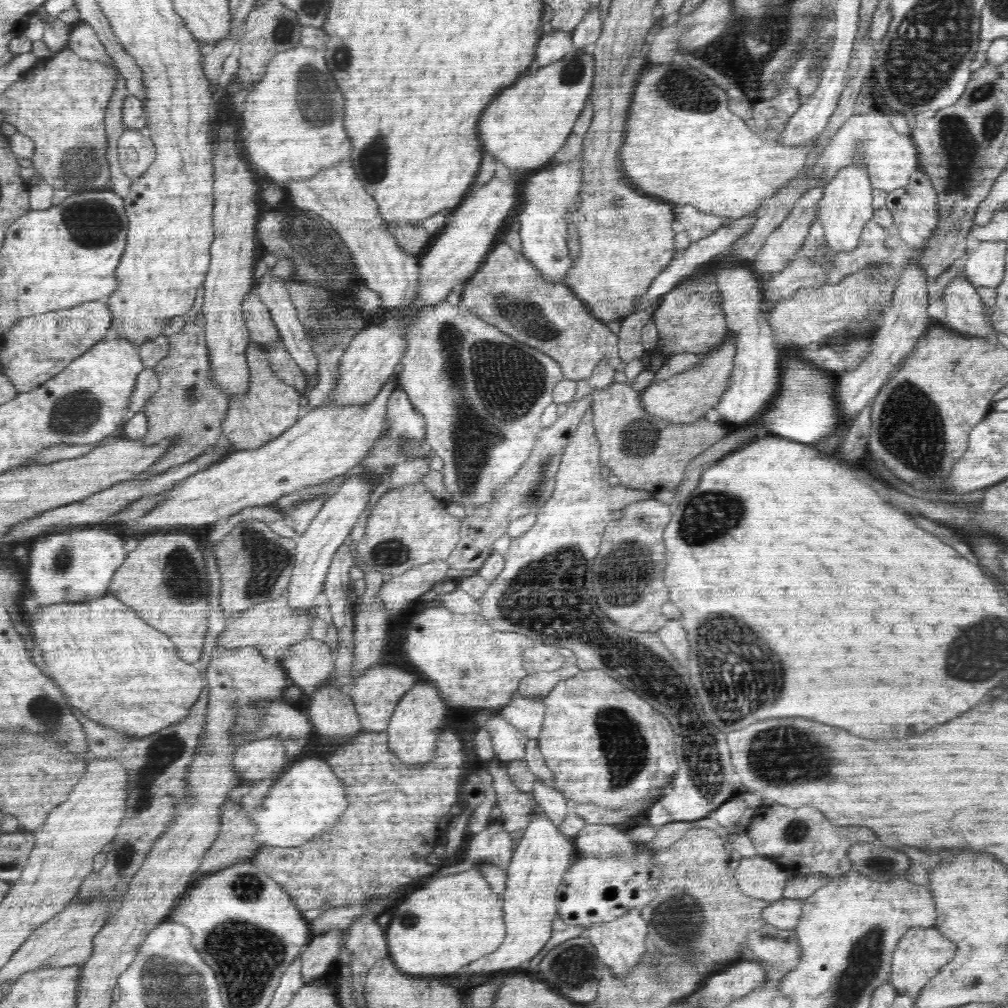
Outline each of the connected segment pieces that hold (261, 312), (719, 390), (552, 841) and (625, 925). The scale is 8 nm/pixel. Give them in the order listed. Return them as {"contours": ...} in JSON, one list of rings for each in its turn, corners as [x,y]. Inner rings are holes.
{"contours":[[[[254,292],[246,294],[242,300],[242,310],[252,344],[267,346],[281,338],[267,306]]],[[[729,335],[727,338],[717,348],[704,354],[704,360],[700,364],[646,387],[641,394],[642,409],[666,423],[690,425],[699,419],[713,417],[716,406],[729,386],[734,366],[735,340]]],[[[538,806],[538,812],[534,816],[534,820],[529,820],[526,830],[519,845],[515,848],[511,862],[507,867],[506,892],[504,892],[504,922],[506,922],[506,938],[502,942],[502,946],[488,954],[486,958],[480,958],[478,962],[472,962],[470,966],[464,966],[462,970],[462,980],[470,980],[470,976],[474,974],[488,974],[488,972],[496,972],[496,970],[512,970],[512,974],[516,970],[520,970],[522,966],[527,966],[528,962],[542,950],[552,934],[552,920],[557,913],[557,889],[560,887],[564,874],[573,864],[575,855],[579,851],[576,850],[575,842],[572,837],[562,834],[558,827],[545,815],[543,810]]],[[[633,909],[616,920],[602,923],[602,925],[596,924],[590,928],[588,938],[606,968],[613,972],[614,976],[624,978],[626,974],[630,974],[630,970],[633,970],[634,966],[638,966],[638,962],[642,960],[642,956],[646,952],[647,925],[641,917],[640,909]]]]}

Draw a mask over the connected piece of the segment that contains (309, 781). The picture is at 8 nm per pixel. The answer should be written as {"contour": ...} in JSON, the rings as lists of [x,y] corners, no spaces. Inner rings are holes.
{"contour":[[[296,758],[284,770],[284,776],[276,779],[276,784],[269,788],[270,792],[264,798],[262,808],[250,816],[260,830],[254,840],[280,848],[302,846],[304,842],[312,840],[318,832],[335,827],[348,806],[345,786],[324,760]]]}

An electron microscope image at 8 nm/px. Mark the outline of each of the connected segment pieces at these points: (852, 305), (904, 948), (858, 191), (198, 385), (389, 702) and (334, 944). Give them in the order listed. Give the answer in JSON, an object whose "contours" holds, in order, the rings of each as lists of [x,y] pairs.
{"contours":[[[[887,263],[876,265],[875,267],[866,267],[840,281],[840,284],[832,286],[802,286],[794,296],[788,299],[782,299],[772,304],[772,308],[767,310],[767,321],[770,323],[772,333],[774,333],[774,342],[778,348],[804,348],[812,347],[823,342],[830,334],[845,329],[846,326],[856,322],[868,320],[872,310],[886,310],[892,304],[894,291],[896,290],[899,277],[897,268]]],[[[936,927],[908,930],[898,942],[891,958],[891,980],[889,982],[899,994],[918,998],[922,987],[956,954],[956,946],[942,936]]],[[[862,159],[852,161],[842,167],[832,182],[826,184],[824,198],[820,201],[816,219],[822,221],[824,231],[824,247],[828,252],[848,252],[859,245],[861,232],[866,223],[872,220],[874,206],[872,205],[872,183],[866,165]]],[[[198,314],[181,331],[168,336],[168,354],[154,368],[160,379],[159,390],[143,410],[149,424],[148,432],[140,439],[142,444],[154,446],[166,439],[178,444],[172,444],[162,459],[154,462],[144,473],[137,474],[134,479],[161,473],[172,466],[192,461],[200,454],[206,454],[206,450],[215,447],[222,434],[221,425],[226,420],[229,398],[210,379],[210,355],[206,349],[205,327],[200,324],[202,318],[203,314]]],[[[392,666],[370,667],[362,675],[356,677],[346,691],[355,704],[356,713],[358,713],[363,730],[368,732],[385,731],[398,701],[414,684],[416,684],[416,676],[412,672],[398,670]]],[[[328,930],[316,938],[301,953],[301,973],[305,983],[324,976],[337,961],[342,946],[346,944],[348,930]]]]}

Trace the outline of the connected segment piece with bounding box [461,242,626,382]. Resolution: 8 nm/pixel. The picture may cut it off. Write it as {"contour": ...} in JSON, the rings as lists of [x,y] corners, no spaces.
{"contour":[[[504,242],[494,244],[482,264],[463,285],[464,308],[518,342],[546,353],[560,365],[564,379],[577,382],[588,378],[604,357],[614,370],[624,371],[626,362],[618,354],[618,335],[590,315],[584,301],[564,283],[546,282],[532,262]]]}

